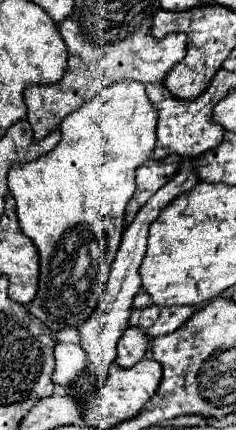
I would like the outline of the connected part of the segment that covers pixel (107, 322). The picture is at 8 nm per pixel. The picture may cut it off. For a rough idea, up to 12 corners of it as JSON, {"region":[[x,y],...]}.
{"region":[[194,158],[136,214],[106,292],[80,326],[90,370],[104,382],[140,290],[148,228],[196,186]]}

